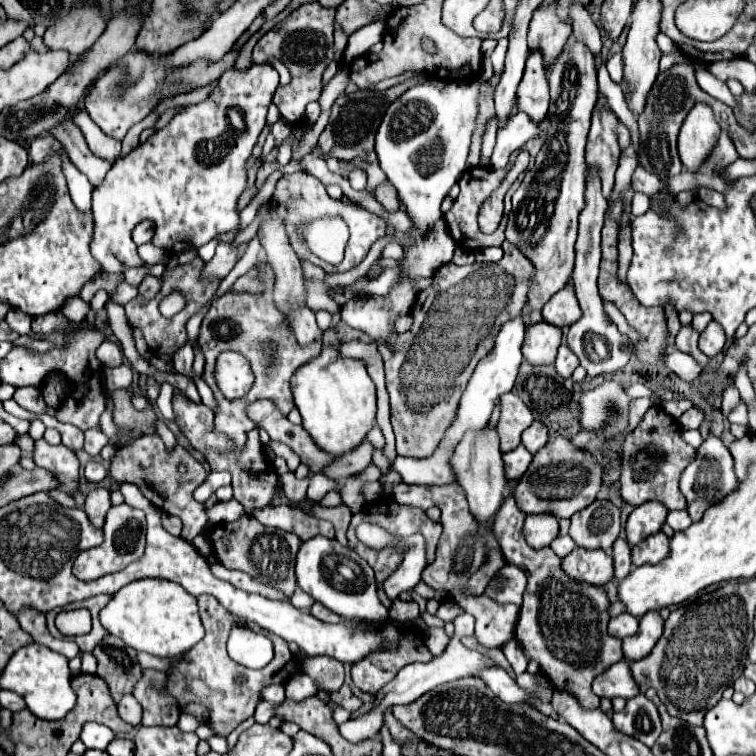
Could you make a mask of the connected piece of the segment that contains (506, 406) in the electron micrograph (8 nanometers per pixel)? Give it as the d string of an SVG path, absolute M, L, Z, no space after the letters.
M513 393L501 397L501 417L497 423L497 433L501 437L501 451L513 451L521 443L521 433L533 423L533 413L527 405Z

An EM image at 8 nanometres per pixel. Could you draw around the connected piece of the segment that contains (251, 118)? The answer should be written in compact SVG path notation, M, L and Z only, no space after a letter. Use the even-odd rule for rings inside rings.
M251 65L247 71L229 69L219 81L217 97L207 97L203 103L187 105L183 113L177 113L167 127L159 129L143 145L133 149L129 155L119 159L107 173L105 181L95 187L92 193L92 213L94 218L93 243L91 251L101 263L103 273L123 273L129 267L144 264L137 252L137 245L131 233L137 223L151 221L155 227L153 243L173 255L191 249L197 251L209 239L223 233L239 233L241 221L237 213L237 199L247 189L247 161L251 157L253 145L265 125L267 107L279 85L279 73L271 65ZM227 109L239 109L245 121L243 131L235 131L227 121Z

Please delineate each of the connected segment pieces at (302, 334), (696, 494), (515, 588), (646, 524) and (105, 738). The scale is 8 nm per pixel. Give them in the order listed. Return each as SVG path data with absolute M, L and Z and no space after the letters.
M303 305L301 309L295 309L291 313L291 325L293 325L293 333L295 333L297 341L303 345L317 339L323 333L315 323L315 313L307 305Z
M709 435L703 445L697 449L695 461L681 475L681 493L687 499L687 511L693 521L699 521L709 505L723 499L737 487L737 477L733 473L733 457L719 437Z
M507 563L503 569L499 569L499 573L491 577L489 585L485 587L485 595L501 605L507 605L507 603L521 605L525 585L527 585L527 577L523 569Z
M645 501L637 505L627 519L627 527L625 527L627 541L635 545L645 537L661 531L661 525L665 523L667 513L669 513L667 507L659 501Z
M85 723L81 731L81 741L87 749L107 749L107 745L115 739L115 733L101 723Z

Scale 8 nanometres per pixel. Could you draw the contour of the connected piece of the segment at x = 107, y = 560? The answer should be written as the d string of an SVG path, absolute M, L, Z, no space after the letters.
M127 503L111 507L107 513L107 519L105 519L103 533L105 533L103 545L89 549L89 551L81 551L79 557L75 559L73 573L81 581L95 581L107 573L115 573L119 569L125 569L131 561L135 561L143 555L143 549L145 549L145 513L141 509L127 505Z

